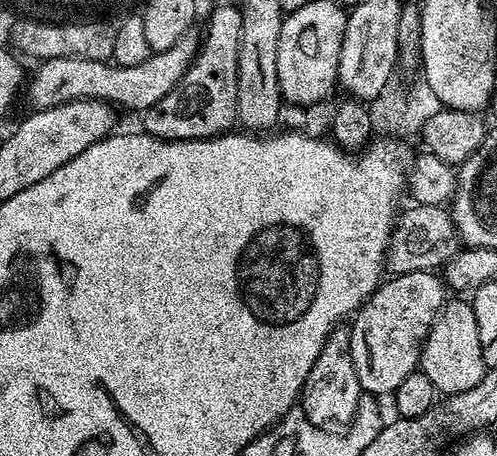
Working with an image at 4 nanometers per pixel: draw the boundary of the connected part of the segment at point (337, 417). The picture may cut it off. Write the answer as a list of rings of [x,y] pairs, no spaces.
[[[336,327],[321,347],[309,379],[305,379],[301,394],[301,408],[309,423],[320,427],[345,427],[355,417],[359,401],[363,396],[350,349],[351,332],[345,327]]]

